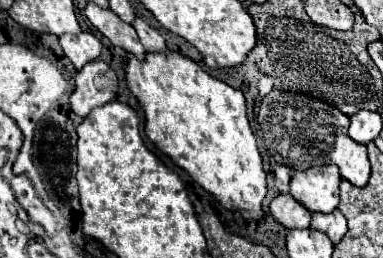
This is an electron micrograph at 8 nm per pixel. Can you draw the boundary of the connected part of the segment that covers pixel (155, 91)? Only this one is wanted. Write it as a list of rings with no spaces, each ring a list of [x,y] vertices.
[[[178,50],[148,52],[146,58],[138,60],[134,54],[126,52],[126,86],[136,96],[138,104],[144,110],[146,136],[184,168],[204,190],[214,194],[214,198],[230,210],[238,210],[244,220],[262,218],[262,200],[266,196],[266,174],[262,168],[262,158],[258,152],[256,138],[252,134],[248,116],[246,116],[246,98],[240,90],[228,86],[226,82],[206,74],[192,58],[184,56]]]

